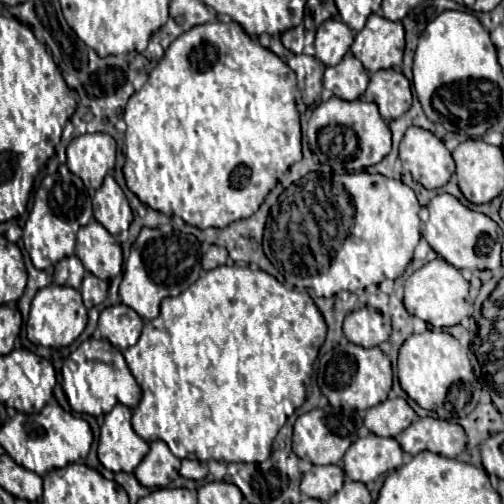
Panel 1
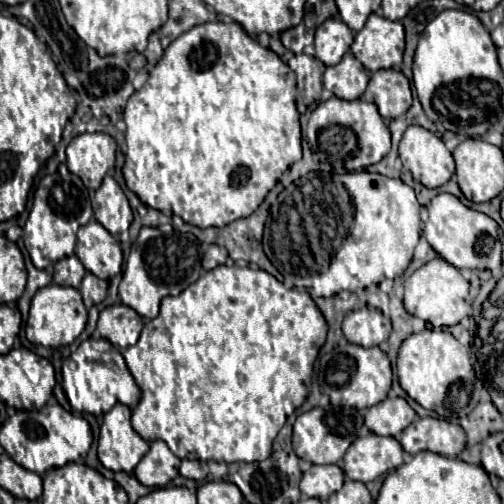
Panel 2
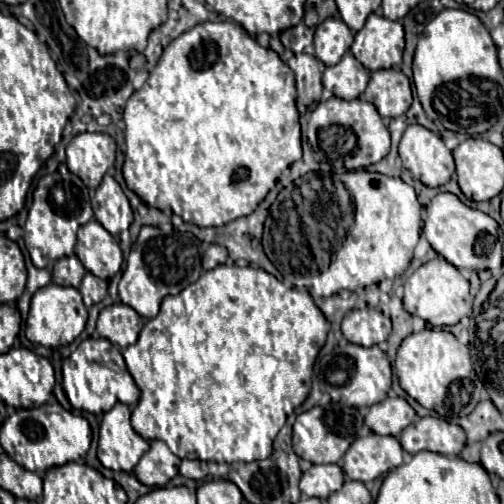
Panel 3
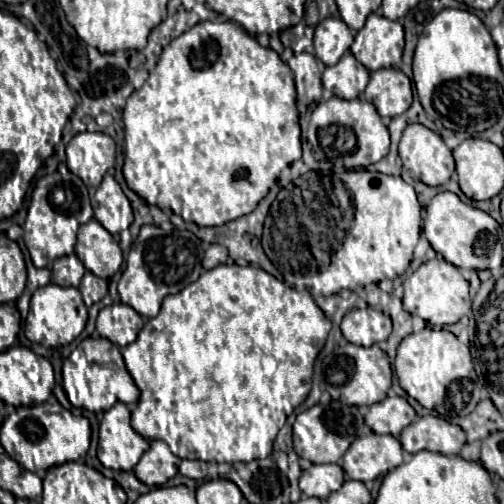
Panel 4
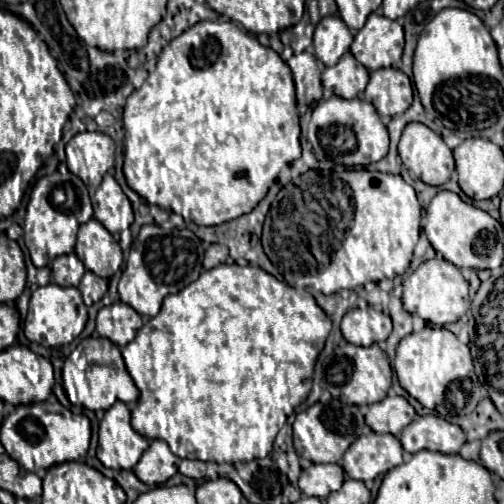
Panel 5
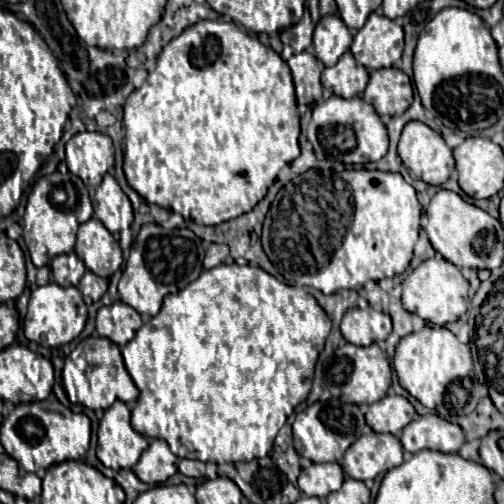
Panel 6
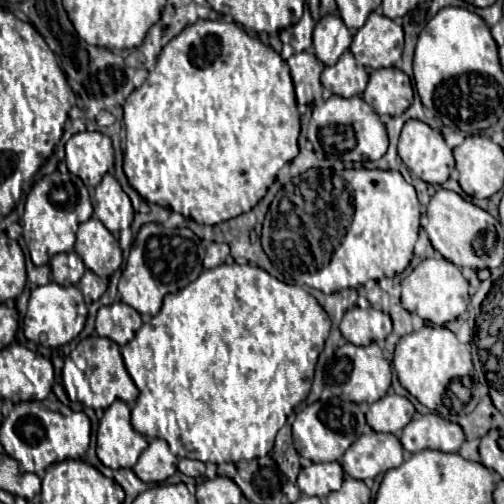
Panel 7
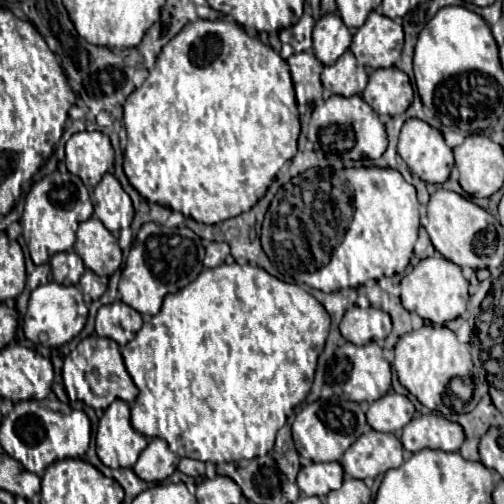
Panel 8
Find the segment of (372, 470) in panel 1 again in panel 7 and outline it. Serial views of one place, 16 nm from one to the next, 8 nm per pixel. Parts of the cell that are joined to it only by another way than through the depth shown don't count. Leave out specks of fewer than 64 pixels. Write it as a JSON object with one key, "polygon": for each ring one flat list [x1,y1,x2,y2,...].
{"polygon":[[370,432,360,436,346,452,342,458,342,468,348,476,356,478,356,480,368,480,368,478,376,478,380,472,384,474,390,468,396,468,402,464,402,444,394,434,378,434,378,432]]}

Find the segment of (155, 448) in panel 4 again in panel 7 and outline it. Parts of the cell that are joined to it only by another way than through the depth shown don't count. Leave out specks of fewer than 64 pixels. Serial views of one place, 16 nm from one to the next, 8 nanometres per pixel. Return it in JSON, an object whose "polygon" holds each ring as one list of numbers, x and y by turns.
{"polygon":[[156,438,156,440,150,440,148,448,140,454,132,470,146,484,160,484,178,470,178,458,170,452,164,440]]}

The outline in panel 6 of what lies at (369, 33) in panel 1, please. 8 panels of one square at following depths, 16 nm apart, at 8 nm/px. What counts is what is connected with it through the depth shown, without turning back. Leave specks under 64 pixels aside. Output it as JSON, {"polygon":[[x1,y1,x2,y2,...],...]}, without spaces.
{"polygon":[[372,12,354,36,350,52,356,60,370,68,388,68,394,66,402,58,404,50,404,30,396,20,388,20,382,14]]}

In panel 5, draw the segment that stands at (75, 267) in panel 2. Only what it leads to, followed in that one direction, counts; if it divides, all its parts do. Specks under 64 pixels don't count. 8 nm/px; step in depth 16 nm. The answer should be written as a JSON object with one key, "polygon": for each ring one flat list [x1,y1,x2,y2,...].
{"polygon":[[76,254,60,256,52,262,52,278,60,286,78,286,86,268]]}

